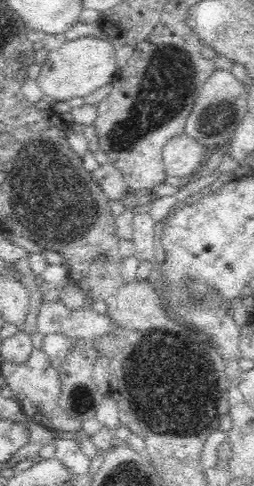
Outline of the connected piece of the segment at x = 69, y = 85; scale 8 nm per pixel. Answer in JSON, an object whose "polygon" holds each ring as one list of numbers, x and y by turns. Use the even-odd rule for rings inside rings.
{"polygon":[[80,37,66,40,63,46,48,52,40,66,37,85,43,95,50,96,55,101,69,101,76,97,85,97,105,84,110,84,117,73,115,52,117,47,112,42,101,37]]}

